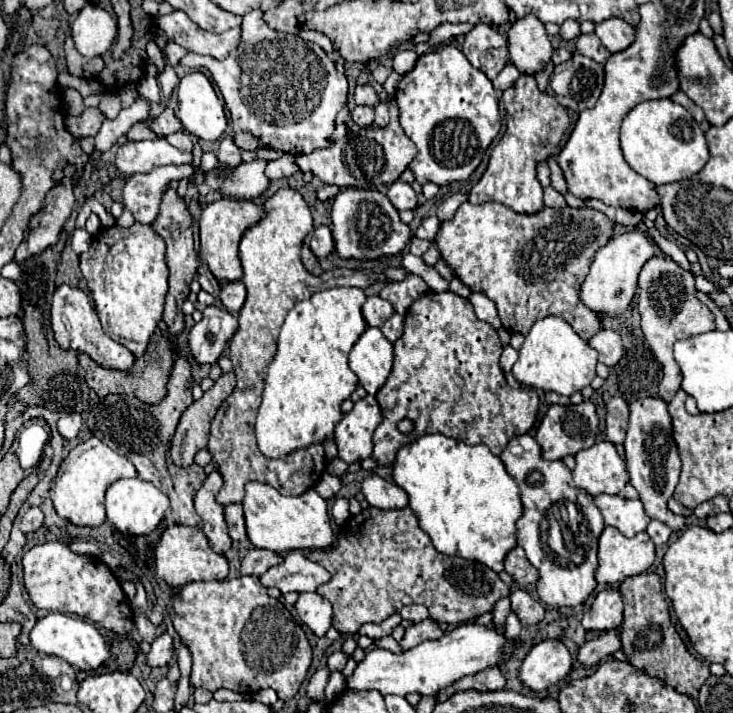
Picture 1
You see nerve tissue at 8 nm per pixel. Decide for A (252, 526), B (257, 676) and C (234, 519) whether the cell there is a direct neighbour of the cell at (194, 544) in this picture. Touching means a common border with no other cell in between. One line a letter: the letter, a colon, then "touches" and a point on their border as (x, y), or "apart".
A: apart
B: touches (204, 580)
C: apart

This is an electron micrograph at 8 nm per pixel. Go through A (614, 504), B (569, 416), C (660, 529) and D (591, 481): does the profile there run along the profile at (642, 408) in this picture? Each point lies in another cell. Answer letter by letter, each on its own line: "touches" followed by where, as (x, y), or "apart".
A: touches (644, 509)
B: apart
C: touches (664, 523)
D: touches (626, 470)

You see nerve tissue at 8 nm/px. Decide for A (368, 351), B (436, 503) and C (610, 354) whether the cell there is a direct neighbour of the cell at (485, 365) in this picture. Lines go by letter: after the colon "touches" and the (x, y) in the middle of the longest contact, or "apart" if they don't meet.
A: touches (391, 370)
B: touches (449, 437)
C: apart

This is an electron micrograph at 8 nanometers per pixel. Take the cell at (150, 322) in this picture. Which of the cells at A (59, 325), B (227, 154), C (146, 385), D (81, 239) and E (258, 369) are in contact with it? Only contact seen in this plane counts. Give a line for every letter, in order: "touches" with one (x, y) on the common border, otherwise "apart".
A: touches (105, 332)
B: apart
C: touches (149, 340)
D: touches (88, 247)
E: apart

